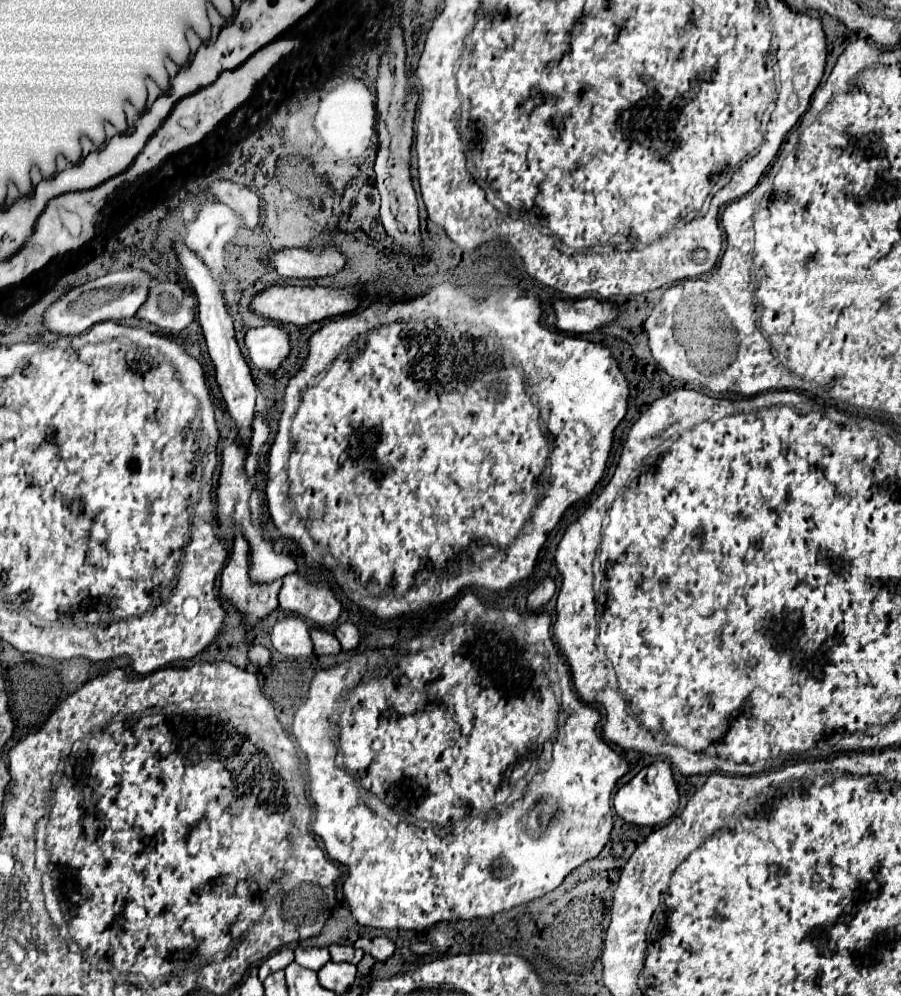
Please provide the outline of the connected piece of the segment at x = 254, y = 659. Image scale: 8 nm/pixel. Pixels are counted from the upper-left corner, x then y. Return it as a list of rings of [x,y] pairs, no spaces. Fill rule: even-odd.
[[[252,644],[250,648],[250,663],[252,665],[260,665],[260,667],[266,667],[266,665],[270,665],[272,663],[272,653],[270,653],[270,649],[260,645],[260,644]]]

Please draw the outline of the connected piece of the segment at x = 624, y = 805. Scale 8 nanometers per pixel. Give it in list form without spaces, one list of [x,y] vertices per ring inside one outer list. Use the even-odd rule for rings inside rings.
[[[656,760],[624,783],[614,795],[614,809],[626,821],[634,825],[660,825],[668,821],[678,809],[678,789],[674,783],[672,767],[665,760]]]

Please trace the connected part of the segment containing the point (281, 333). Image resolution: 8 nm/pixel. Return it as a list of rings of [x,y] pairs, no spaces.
[[[272,323],[250,329],[244,337],[244,343],[248,345],[248,355],[254,369],[262,369],[268,373],[274,373],[282,359],[290,353],[288,333],[284,331],[284,327]]]

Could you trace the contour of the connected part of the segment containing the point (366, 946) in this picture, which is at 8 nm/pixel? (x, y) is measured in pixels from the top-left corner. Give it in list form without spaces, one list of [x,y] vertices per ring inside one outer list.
[[[362,937],[354,943],[356,949],[364,949],[366,953],[370,953],[374,959],[378,961],[386,961],[388,957],[392,957],[394,953],[394,943],[386,937],[376,937],[376,939],[368,939],[368,937]]]

